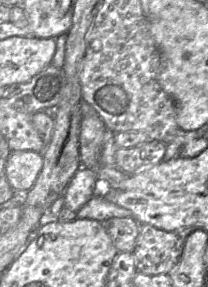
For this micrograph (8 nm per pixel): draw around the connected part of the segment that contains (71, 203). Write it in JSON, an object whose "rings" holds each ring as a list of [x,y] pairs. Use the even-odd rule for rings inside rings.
{"rings":[[[79,168],[64,191],[64,207],[78,212],[95,194],[98,181],[94,170]]]}

